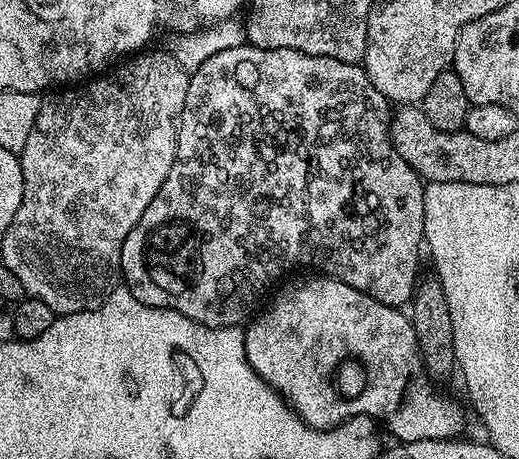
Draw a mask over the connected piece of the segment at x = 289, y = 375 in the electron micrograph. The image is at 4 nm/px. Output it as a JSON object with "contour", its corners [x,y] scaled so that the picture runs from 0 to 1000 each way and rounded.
{"contour":[[[599,599],[593,612],[584,612],[578,621],[568,621],[563,630],[549,632],[491,702],[487,699],[474,710],[468,728],[472,769],[480,782],[480,791],[487,800],[487,808],[495,808],[495,817],[503,817],[534,854],[545,858],[553,880],[566,891],[568,902],[595,932],[642,935],[647,926],[659,922],[659,917],[672,915],[674,908],[705,904],[724,919],[740,917],[753,932],[753,943],[761,950],[759,959],[769,965],[780,961],[865,961],[882,954],[890,946],[884,943],[892,935],[890,887],[865,858],[852,856],[838,841],[844,837],[834,828],[830,815],[825,813],[821,800],[815,795],[815,778],[807,771],[803,730],[792,710],[790,688],[782,680],[771,678],[763,667],[734,660],[726,651],[719,651],[680,625],[672,625],[672,617],[653,612],[645,603]]]}

